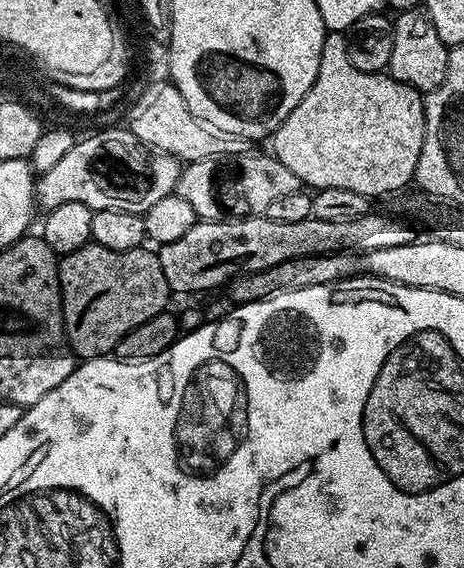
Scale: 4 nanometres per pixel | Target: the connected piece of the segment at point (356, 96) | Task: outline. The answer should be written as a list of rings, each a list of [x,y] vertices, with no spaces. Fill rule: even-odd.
[[[331,31],[323,39],[321,63],[313,87],[309,87],[301,103],[293,107],[293,111],[273,134],[273,156],[285,163],[285,167],[289,167],[289,171],[293,171],[293,175],[297,175],[304,186],[312,185],[307,186],[312,190],[341,187],[345,191],[357,191],[366,197],[378,199],[386,193],[398,194],[410,186],[407,184],[415,181],[426,122],[424,94],[412,85],[393,79],[386,72],[357,71],[357,67],[349,63],[346,36],[342,32]]]

